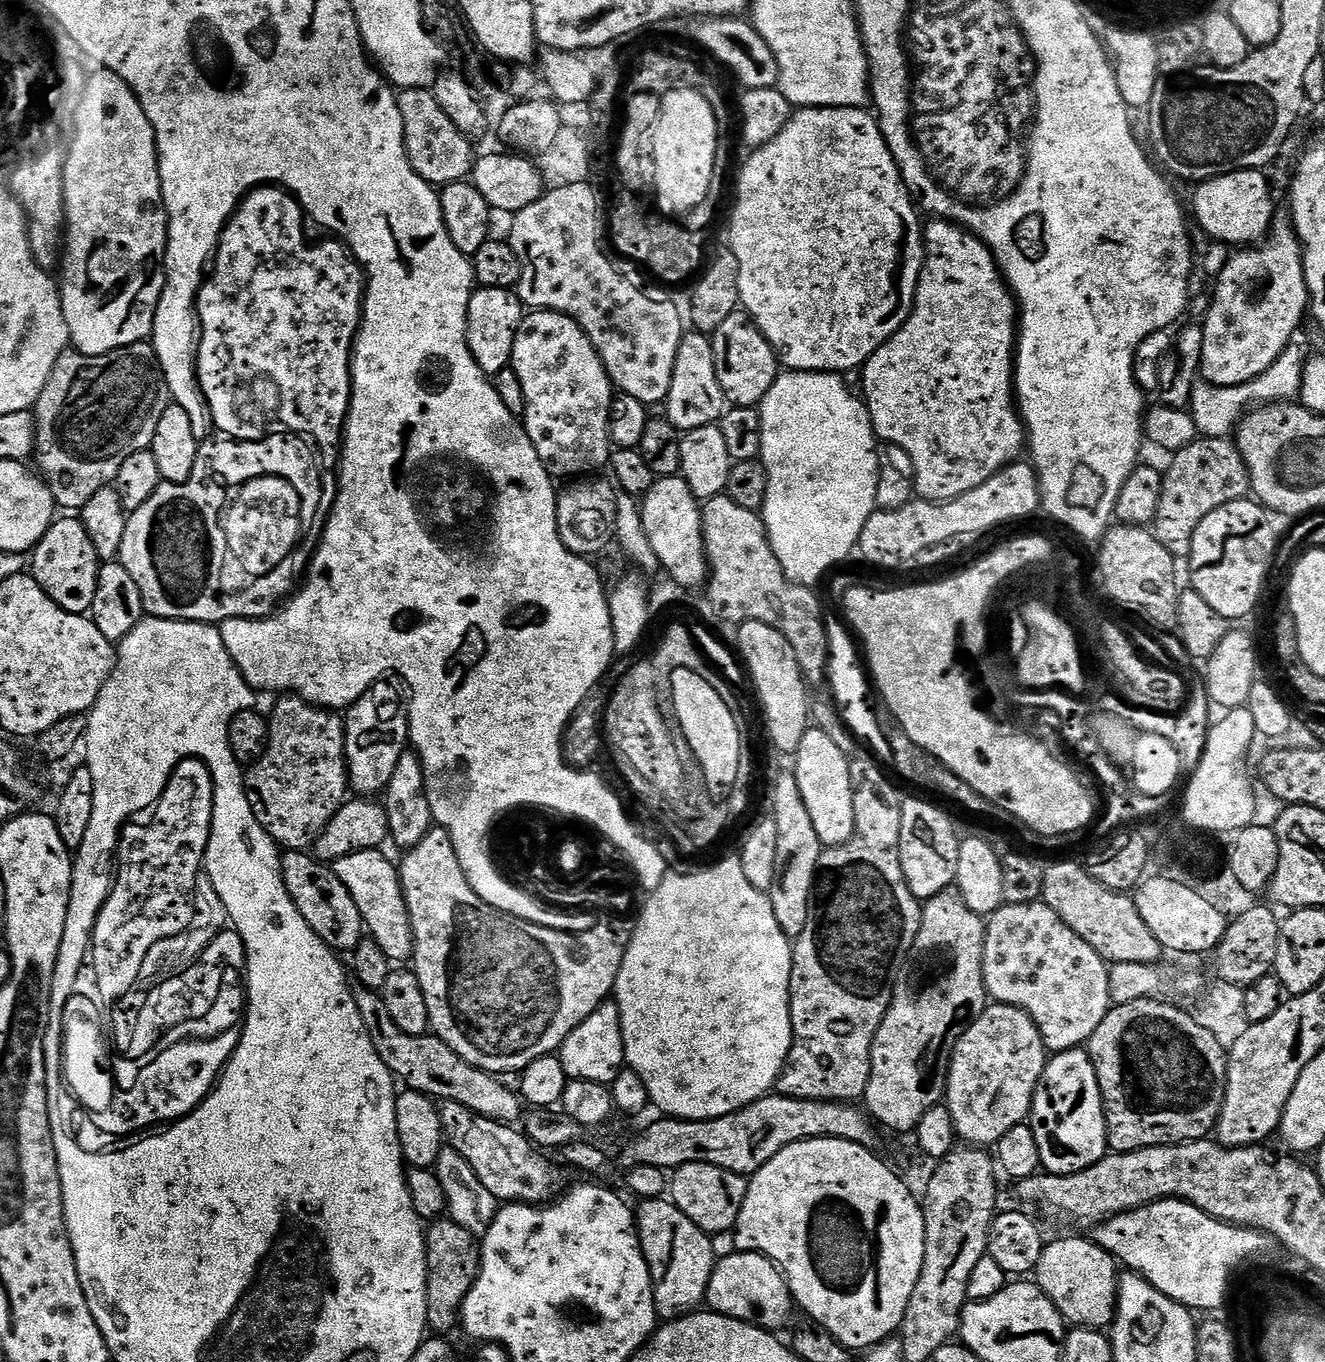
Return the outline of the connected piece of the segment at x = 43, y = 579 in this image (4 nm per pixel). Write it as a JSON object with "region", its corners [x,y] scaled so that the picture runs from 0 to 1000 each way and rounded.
{"region":[[[43,380],[23,406],[23,421],[29,430],[35,433],[36,438],[47,445],[47,448],[62,452],[69,449],[76,413],[71,404],[71,398],[68,398],[68,392],[65,392],[63,384],[60,380]]]}

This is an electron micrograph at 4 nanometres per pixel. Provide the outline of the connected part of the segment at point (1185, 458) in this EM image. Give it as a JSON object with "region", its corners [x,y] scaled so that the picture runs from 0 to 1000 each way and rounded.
{"region":[[[903,322],[900,326],[884,336],[885,341],[878,347],[877,366],[874,366],[874,377],[868,390],[888,410],[900,407],[900,399],[907,380],[916,377],[919,372],[932,367],[940,366],[943,363],[942,345],[939,337],[933,330],[929,322]]]}

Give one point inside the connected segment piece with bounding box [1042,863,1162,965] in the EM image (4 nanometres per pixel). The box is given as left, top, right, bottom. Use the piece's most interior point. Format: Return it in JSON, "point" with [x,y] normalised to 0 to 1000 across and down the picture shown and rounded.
{"point":[837,675]}

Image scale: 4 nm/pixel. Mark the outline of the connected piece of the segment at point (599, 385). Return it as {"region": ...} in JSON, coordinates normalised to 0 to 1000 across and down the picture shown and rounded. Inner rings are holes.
{"region":[[[402,228],[391,239],[385,269],[394,280],[397,301],[394,311],[414,349],[441,351],[460,340],[463,327],[459,322],[463,283],[445,248],[423,229]]]}

